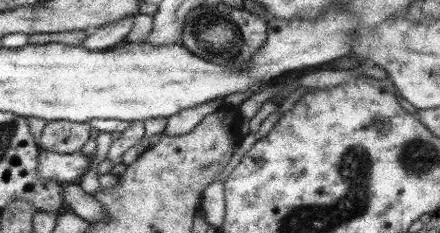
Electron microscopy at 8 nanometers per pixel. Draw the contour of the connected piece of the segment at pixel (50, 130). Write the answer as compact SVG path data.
M48 122L41 133L39 147L60 154L82 151L90 135L88 122Z

